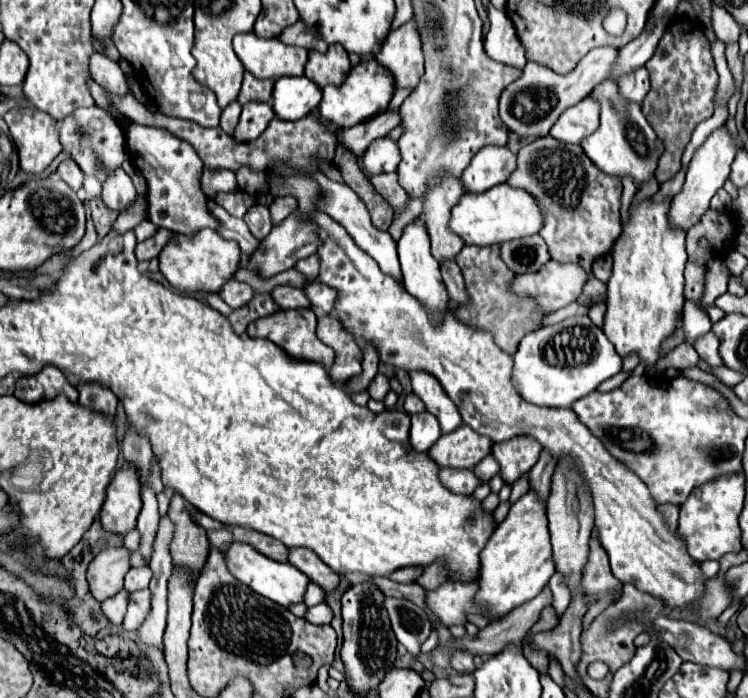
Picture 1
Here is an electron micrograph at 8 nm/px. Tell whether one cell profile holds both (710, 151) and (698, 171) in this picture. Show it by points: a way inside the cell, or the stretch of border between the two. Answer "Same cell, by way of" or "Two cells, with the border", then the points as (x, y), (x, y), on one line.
Same cell, by way of (708, 161)

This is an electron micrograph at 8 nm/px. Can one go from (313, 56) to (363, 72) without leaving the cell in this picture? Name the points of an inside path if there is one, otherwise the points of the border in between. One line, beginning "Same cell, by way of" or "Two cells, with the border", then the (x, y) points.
Two cells, with the border (322, 88), (327, 87), (328, 85), (340, 86), (346, 80), (346, 77), (350, 72), (351, 66)

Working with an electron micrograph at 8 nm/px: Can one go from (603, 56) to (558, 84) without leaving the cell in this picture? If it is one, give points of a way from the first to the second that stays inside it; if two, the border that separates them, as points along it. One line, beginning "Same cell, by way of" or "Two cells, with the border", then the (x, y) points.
Same cell, by way of (596, 67), (578, 71)

